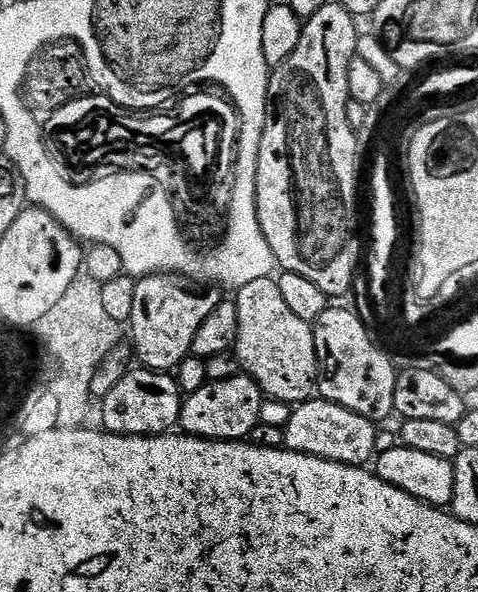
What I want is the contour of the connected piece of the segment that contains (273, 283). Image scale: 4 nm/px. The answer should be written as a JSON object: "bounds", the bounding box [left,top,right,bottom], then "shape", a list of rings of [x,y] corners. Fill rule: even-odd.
{"bounds":[234,277,317,406],"shape":[[[267,277],[254,279],[254,283],[246,283],[234,297],[238,307],[238,337],[234,356],[239,368],[249,377],[253,377],[260,384],[260,391],[265,398],[274,401],[285,401],[287,405],[297,406],[302,401],[313,400],[317,392],[316,384],[316,352],[314,351],[314,335],[309,322],[298,319],[294,311],[282,299],[279,280]]]}

